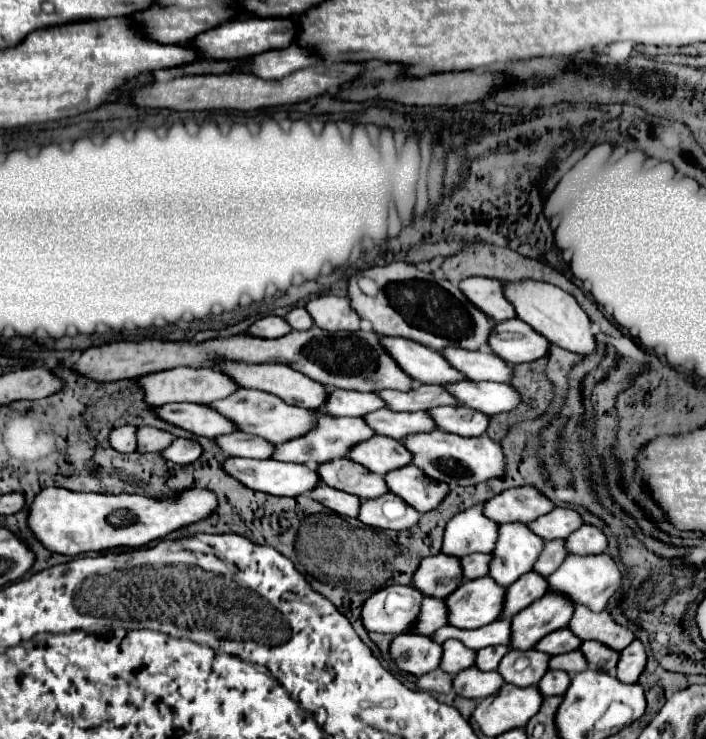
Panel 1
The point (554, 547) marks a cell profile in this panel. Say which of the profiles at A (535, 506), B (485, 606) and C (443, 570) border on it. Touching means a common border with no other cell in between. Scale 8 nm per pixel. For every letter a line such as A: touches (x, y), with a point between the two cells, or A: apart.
A: apart
B: apart
C: apart

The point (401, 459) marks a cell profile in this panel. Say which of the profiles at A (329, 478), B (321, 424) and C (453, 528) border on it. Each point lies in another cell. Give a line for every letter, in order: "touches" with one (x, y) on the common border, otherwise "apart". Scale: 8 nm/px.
A: touches (363, 466)
B: touches (359, 442)
C: apart

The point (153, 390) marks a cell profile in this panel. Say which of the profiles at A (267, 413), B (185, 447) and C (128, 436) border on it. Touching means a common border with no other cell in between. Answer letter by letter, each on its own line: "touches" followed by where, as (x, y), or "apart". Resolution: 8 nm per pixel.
A: touches (222, 398)
B: apart
C: apart

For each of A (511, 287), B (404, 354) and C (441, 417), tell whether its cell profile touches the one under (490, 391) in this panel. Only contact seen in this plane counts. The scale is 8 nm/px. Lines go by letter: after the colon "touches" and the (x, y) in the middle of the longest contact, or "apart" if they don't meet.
A: apart
B: touches (452, 381)
C: touches (473, 409)

